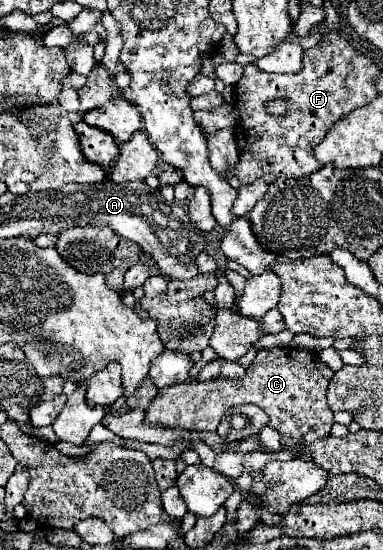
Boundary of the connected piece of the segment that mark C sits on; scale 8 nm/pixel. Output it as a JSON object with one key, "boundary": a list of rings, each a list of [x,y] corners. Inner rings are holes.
{"boundary":[[[293,347],[261,349],[241,381],[189,381],[161,389],[147,409],[147,421],[189,431],[217,431],[217,425],[229,407],[253,403],[269,415],[269,427],[279,431],[287,447],[313,443],[315,439],[327,437],[333,427],[333,411],[325,397],[331,377],[333,371],[321,363],[319,355],[313,351],[299,351]]]}

